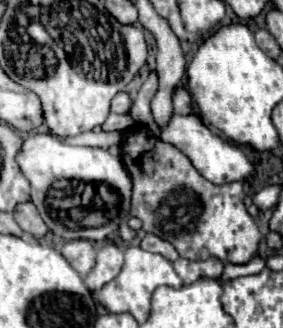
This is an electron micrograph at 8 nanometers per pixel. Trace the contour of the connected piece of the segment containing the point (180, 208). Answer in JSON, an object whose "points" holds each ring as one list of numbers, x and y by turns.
{"points":[[132,126,130,130,126,130,126,138,124,164,130,172,134,186,130,214,142,220,142,228,174,244,180,258,218,258,226,264,248,264,258,250,262,234,242,202,244,182,232,182,222,186,208,182,180,150,152,136,142,126]]}

